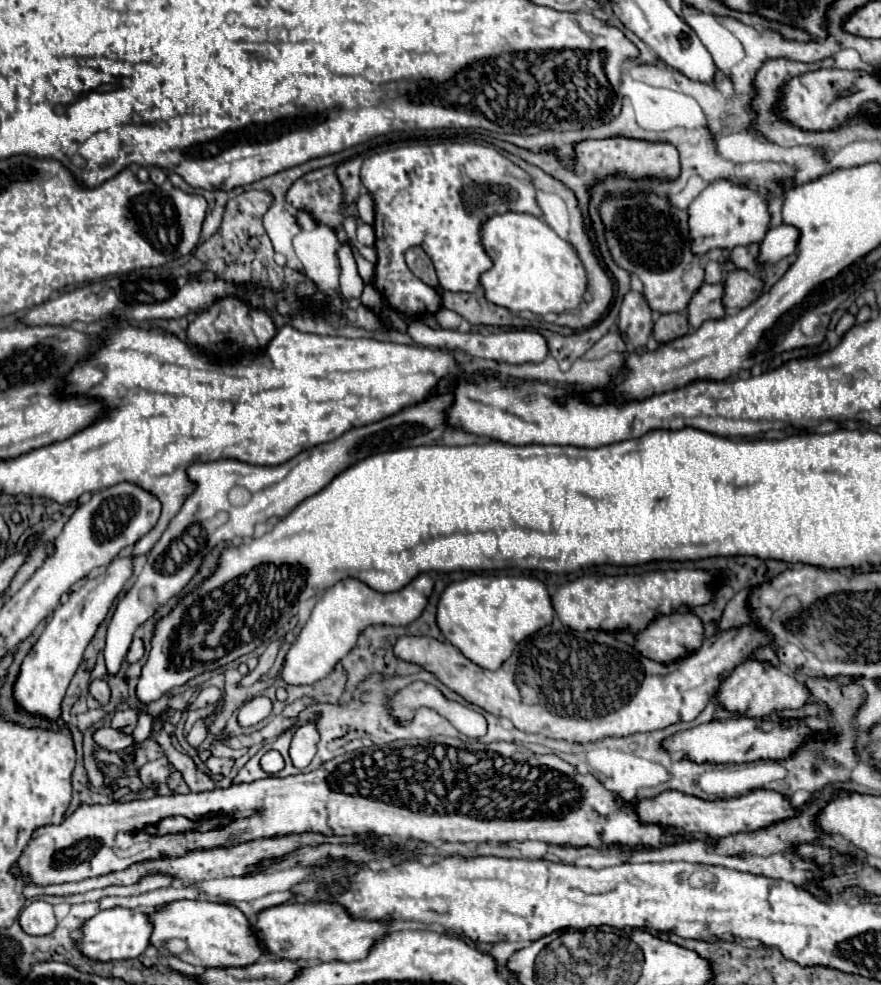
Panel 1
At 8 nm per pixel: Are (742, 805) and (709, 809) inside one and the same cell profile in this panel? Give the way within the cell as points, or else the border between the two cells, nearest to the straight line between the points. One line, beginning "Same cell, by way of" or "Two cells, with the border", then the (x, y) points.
Same cell, by way of (726, 805)

